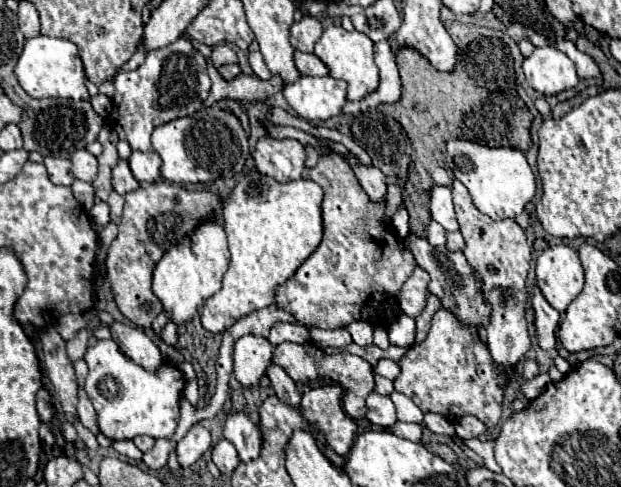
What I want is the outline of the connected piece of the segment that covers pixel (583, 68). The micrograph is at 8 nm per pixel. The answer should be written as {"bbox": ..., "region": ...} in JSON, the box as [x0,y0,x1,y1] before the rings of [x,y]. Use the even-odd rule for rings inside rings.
{"bbox":[551,41,599,79],"region":[[[561,41],[561,43],[551,43],[553,47],[561,49],[563,53],[567,53],[567,57],[575,63],[577,73],[581,79],[593,79],[595,75],[599,75],[599,69],[597,69],[597,63],[587,55],[587,53],[581,53],[575,43],[571,41]]]}

